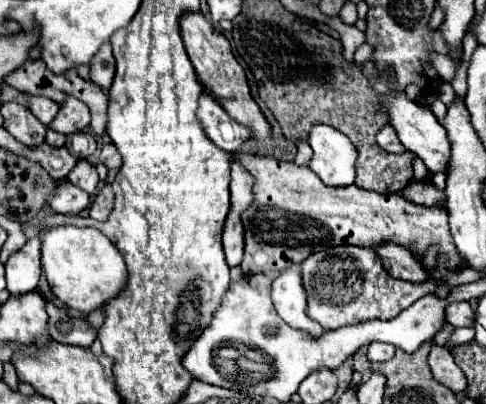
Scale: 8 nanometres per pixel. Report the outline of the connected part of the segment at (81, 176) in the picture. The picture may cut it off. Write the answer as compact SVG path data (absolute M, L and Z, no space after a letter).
M80 159L80 161L76 163L76 169L72 169L72 173L70 173L66 179L68 179L72 185L80 187L82 191L86 191L88 195L94 193L96 185L98 185L98 181L100 181L94 165L90 165L90 163L84 161L84 159Z

